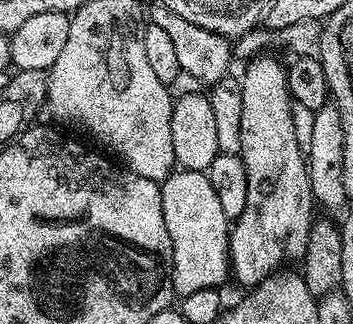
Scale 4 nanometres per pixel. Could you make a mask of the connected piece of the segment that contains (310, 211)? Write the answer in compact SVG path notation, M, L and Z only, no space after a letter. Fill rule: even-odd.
M261 54L249 61L245 65L246 73L242 76L242 109L238 112L238 148L237 151L244 162L244 170L246 171L246 181L248 182L248 198L244 198L244 212L240 214L237 220L233 221L230 230L230 270L233 279L239 280L245 286L253 286L261 282L264 278L274 275L275 272L285 269L289 260L294 262L301 261L302 256L306 253L308 246L308 234L310 233L310 226L316 219L316 205L314 203L314 195L310 189L310 173L306 171L306 157L304 149L298 144L296 138L296 130L293 129L293 107L288 91L288 78L286 77L287 65L281 64L277 60L277 55Z

